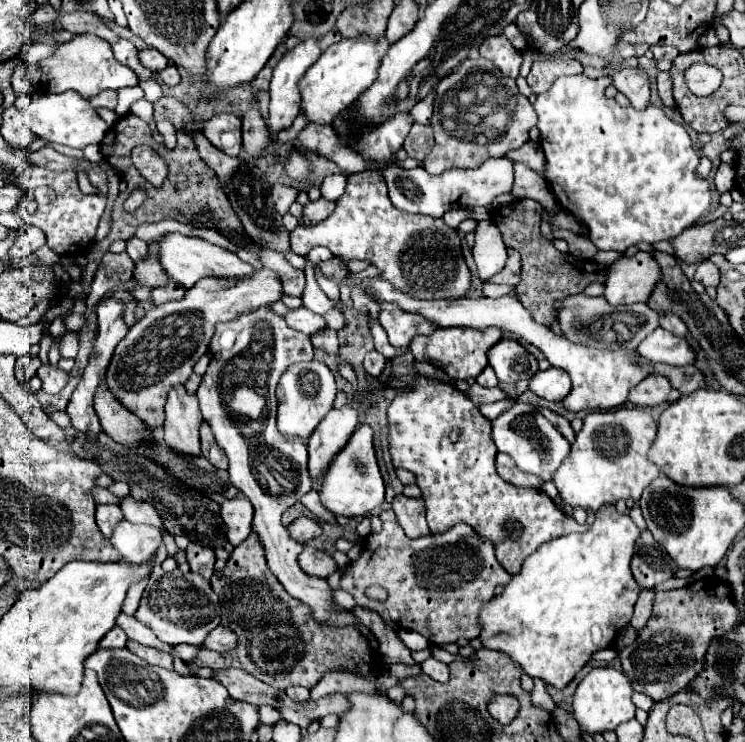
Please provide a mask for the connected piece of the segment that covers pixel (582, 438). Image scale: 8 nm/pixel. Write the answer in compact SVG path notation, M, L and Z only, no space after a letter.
M639 407L587 413L569 457L555 473L555 485L563 503L597 513L605 503L617 503L619 499L637 501L643 489L659 475L659 467L651 463L647 455L655 441L655 433L657 423L653 415Z

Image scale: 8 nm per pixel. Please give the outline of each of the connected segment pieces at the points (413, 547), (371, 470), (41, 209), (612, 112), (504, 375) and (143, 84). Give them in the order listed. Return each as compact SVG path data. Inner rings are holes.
M383 521L383 529L379 533L369 533L361 543L361 557L349 563L349 571L341 575L341 589L351 593L357 605L369 607L377 611L383 619L393 621L401 629L421 633L433 645L457 643L457 639L475 639L481 633L479 613L493 599L495 587L507 585L511 575L499 565L495 559L493 543L489 539L479 537L467 523L457 523L443 535L429 535L421 539L409 539L397 521ZM369 585L379 585L387 591L385 601L375 601L365 595Z
M363 423L355 429L347 445L333 457L325 473L319 481L319 499L325 509L329 509L335 515L345 517L365 517L365 513L371 513L375 507L379 507L385 499L385 483L377 465L375 449L373 449L373 427Z
M29 167L25 175L17 181L17 187L21 191L21 201L17 209L21 219L29 225L39 227L47 237L47 245L55 253L63 257L73 257L89 249L99 219L105 211L107 197L83 195L79 191L77 177L73 171L49 171L43 167Z
M571 75L571 77L559 77L549 91L537 95L537 101L535 101L535 111L539 115L539 123L537 123L537 129L541 131L541 147L545 151L545 179L549 181L551 185L551 191L553 195L557 197L559 205L569 211L571 215L575 215L577 219L581 219L587 229L589 229L589 237L591 241L595 243L597 249L601 251L625 251L627 247L635 245L635 243L657 243L657 241L663 241L663 239L671 239L675 235L679 235L681 231L685 231L687 227L691 227L693 223L697 223L701 217L709 215L711 209L713 209L713 189L711 189L711 183L709 179L701 179L697 177L697 165L699 165L699 153L693 149L691 145L691 139L689 139L689 133L685 131L683 125L671 121L663 109L655 107L653 103L649 103L643 111L635 109L635 107L621 107L615 103L615 99L607 99L604 95L604 86L611 84L610 77L601 77L601 79L589 79L585 75Z
M503 337L489 349L489 365L497 373L499 383L515 383L519 379L533 377L537 373L537 361L517 341Z
M153 78L139 81L139 86L144 91L144 98L152 104L158 101L162 96L161 85Z

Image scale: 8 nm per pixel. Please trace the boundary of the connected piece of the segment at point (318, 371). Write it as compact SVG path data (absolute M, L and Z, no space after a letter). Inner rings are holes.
M307 361L307 363L295 363L287 367L283 373L279 385L277 385L277 401L279 401L279 413L277 413L277 427L285 435L295 435L307 439L311 431L319 425L323 415L333 407L333 399L337 393L335 377L331 369L321 361Z

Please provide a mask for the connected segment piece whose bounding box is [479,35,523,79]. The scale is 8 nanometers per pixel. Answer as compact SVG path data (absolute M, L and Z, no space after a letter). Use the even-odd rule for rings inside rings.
M499 35L495 39L485 39L483 47L479 47L479 53L487 59L491 59L501 71L503 75L515 79L519 75L519 67L521 67L521 51L517 51L509 39L505 35Z

